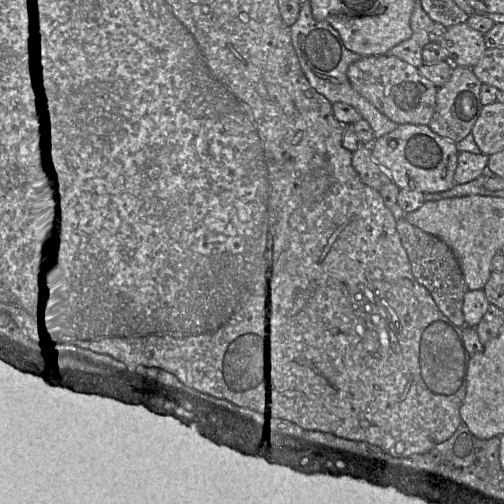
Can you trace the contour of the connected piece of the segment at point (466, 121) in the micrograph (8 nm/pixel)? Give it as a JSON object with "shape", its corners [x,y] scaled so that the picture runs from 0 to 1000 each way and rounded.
{"shape":[[[899,131],[893,159],[867,179],[861,224],[847,250],[871,270],[903,286],[919,278],[937,262],[954,224],[958,212],[954,206],[956,167],[938,145],[938,135]]]}

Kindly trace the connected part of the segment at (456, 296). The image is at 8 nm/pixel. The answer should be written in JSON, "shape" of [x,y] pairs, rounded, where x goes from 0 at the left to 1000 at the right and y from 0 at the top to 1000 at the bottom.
{"shape":[[[804,433],[788,437],[788,458],[810,504],[823,554],[853,579],[875,619],[895,639],[909,649],[925,647],[917,609],[921,585],[931,573],[895,492],[869,470],[813,444]]]}

